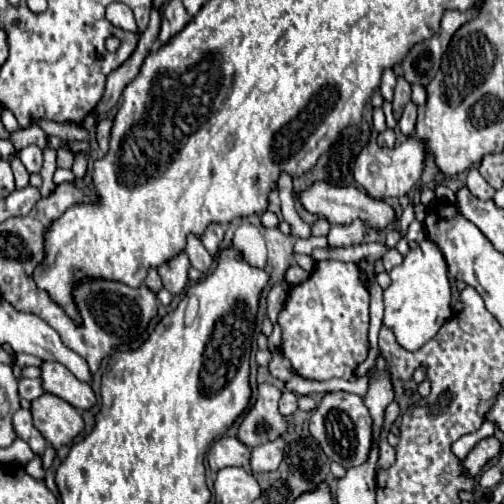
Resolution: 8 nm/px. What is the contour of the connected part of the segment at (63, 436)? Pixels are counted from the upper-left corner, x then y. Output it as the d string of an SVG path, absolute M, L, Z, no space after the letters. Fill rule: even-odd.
M43 394L31 402L31 414L35 428L45 436L45 440L59 450L71 444L73 438L83 430L83 418L69 402L55 394Z

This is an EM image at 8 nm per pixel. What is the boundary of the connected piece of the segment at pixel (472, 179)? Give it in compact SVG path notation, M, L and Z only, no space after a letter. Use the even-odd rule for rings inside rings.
M471 168L465 180L465 186L469 188L469 192L473 192L473 196L477 196L479 200L491 200L495 196L495 190L485 182L485 178L481 178L481 174L477 172L477 168Z

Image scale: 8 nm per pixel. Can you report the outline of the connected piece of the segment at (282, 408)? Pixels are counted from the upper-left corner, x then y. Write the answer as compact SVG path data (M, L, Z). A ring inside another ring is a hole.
M285 390L283 396L281 396L281 400L279 400L279 412L283 416L289 416L295 410L297 410L297 394L291 392L291 390Z

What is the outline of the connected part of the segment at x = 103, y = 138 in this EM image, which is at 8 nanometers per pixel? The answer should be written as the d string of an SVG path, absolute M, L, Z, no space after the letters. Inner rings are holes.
M101 118L101 120L97 122L97 142L99 142L99 148L103 150L103 154L107 154L107 150L109 150L111 126L113 126L113 122L111 122L109 118Z

